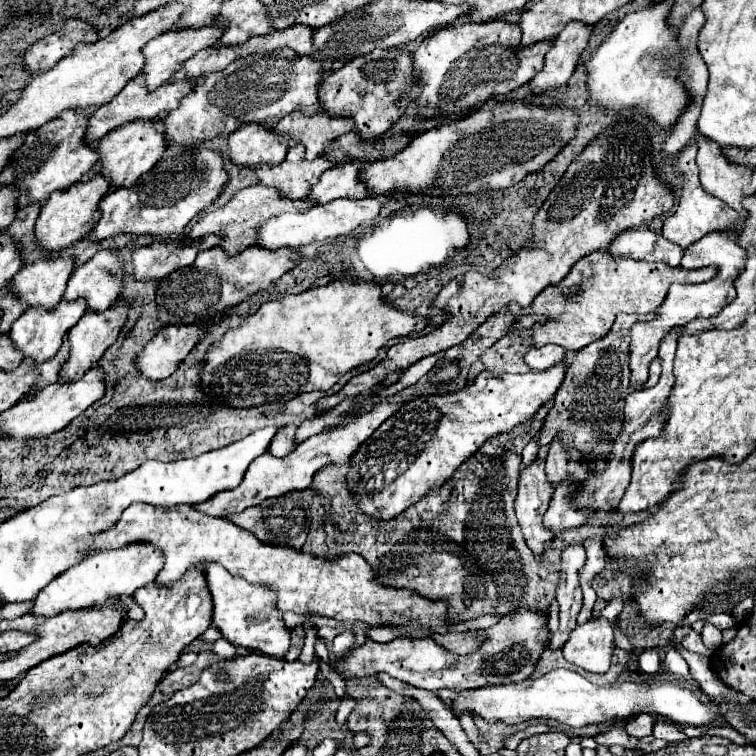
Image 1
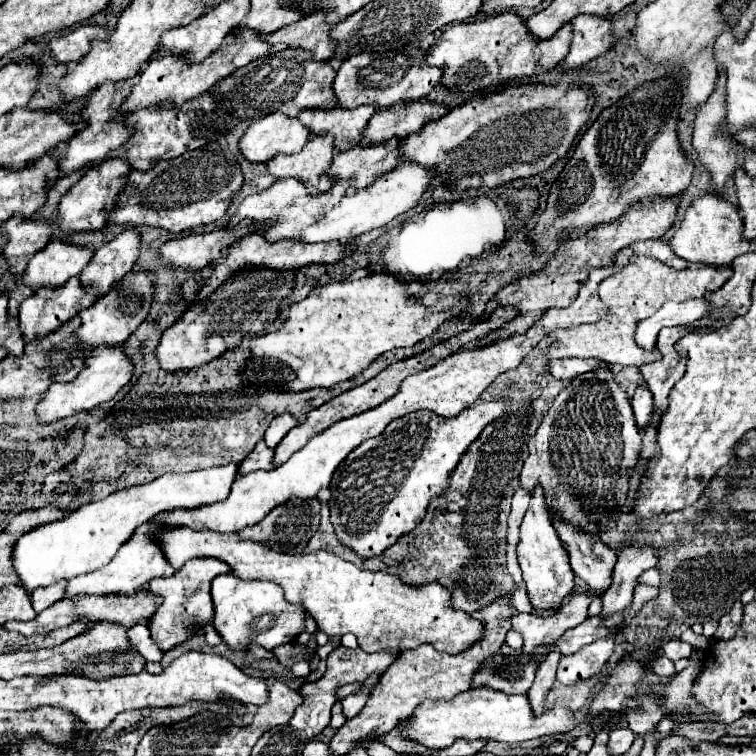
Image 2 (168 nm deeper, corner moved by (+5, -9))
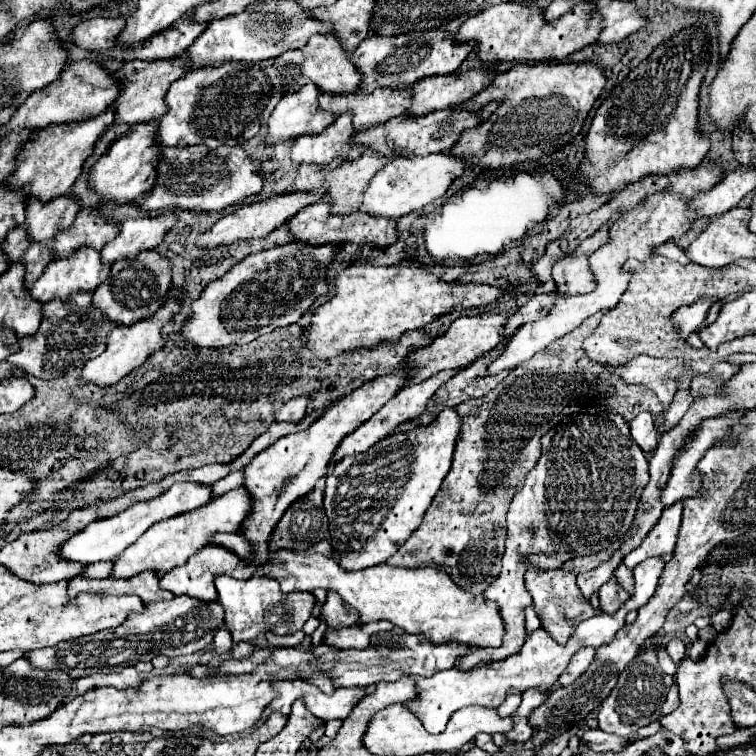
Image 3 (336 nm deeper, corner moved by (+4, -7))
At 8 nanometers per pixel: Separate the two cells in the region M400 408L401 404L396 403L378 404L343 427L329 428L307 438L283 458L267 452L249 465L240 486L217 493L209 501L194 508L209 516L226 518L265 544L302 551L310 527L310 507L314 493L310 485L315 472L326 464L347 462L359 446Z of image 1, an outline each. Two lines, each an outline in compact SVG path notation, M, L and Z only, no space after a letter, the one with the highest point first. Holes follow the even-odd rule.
M396 403L378 404L368 413L362 413L354 421L343 425L343 427L329 428L320 434L307 438L307 440L298 444L288 456L283 458L277 458L272 456L270 452L267 452L265 455L257 457L249 465L249 469L247 469L240 486L233 488L233 490L217 493L212 498L209 498L209 501L205 501L194 508L209 516L226 518L226 516L238 514L246 510L246 508L250 508L250 506L257 506L267 498L284 496L289 492L310 489L313 475L317 470L320 470L326 464L344 464L344 462L347 462L352 457L352 454L359 449L359 446L381 424L384 424L387 418L395 415L400 408L401 404Z
M306 489L289 492L284 496L267 498L257 506L250 506L250 508L246 508L246 510L238 514L226 516L226 520L233 522L233 524L247 532L251 532L265 544L302 551L309 533L310 507L313 493L313 490Z

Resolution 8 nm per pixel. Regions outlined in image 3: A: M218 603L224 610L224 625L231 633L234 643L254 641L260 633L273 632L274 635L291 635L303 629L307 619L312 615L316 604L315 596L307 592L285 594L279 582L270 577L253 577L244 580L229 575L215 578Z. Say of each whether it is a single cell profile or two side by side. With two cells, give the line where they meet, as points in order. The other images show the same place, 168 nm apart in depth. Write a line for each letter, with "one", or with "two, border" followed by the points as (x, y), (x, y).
A: one

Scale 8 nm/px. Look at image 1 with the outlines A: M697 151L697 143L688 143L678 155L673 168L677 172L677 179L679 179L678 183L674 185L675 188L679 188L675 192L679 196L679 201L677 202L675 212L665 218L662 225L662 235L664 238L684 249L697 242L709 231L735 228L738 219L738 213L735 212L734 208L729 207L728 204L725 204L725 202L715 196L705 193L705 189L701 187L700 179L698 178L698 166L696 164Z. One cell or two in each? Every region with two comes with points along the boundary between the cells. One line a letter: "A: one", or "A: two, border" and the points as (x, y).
A: one

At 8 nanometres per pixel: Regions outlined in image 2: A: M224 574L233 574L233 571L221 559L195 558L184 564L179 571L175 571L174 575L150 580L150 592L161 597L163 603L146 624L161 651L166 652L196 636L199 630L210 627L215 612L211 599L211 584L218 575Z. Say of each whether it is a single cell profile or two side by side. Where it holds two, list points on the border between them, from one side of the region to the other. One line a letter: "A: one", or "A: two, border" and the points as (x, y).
A: one

